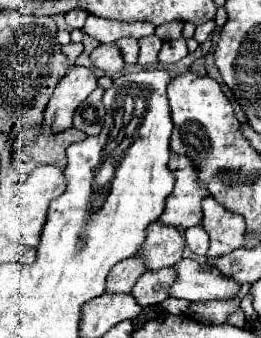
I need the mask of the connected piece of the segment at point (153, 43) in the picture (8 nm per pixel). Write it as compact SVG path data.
M146 36L146 38L140 38L138 44L140 44L138 64L148 66L148 64L158 62L158 50L160 50L160 46L162 46L162 40L160 40L160 38L156 38L156 36Z

